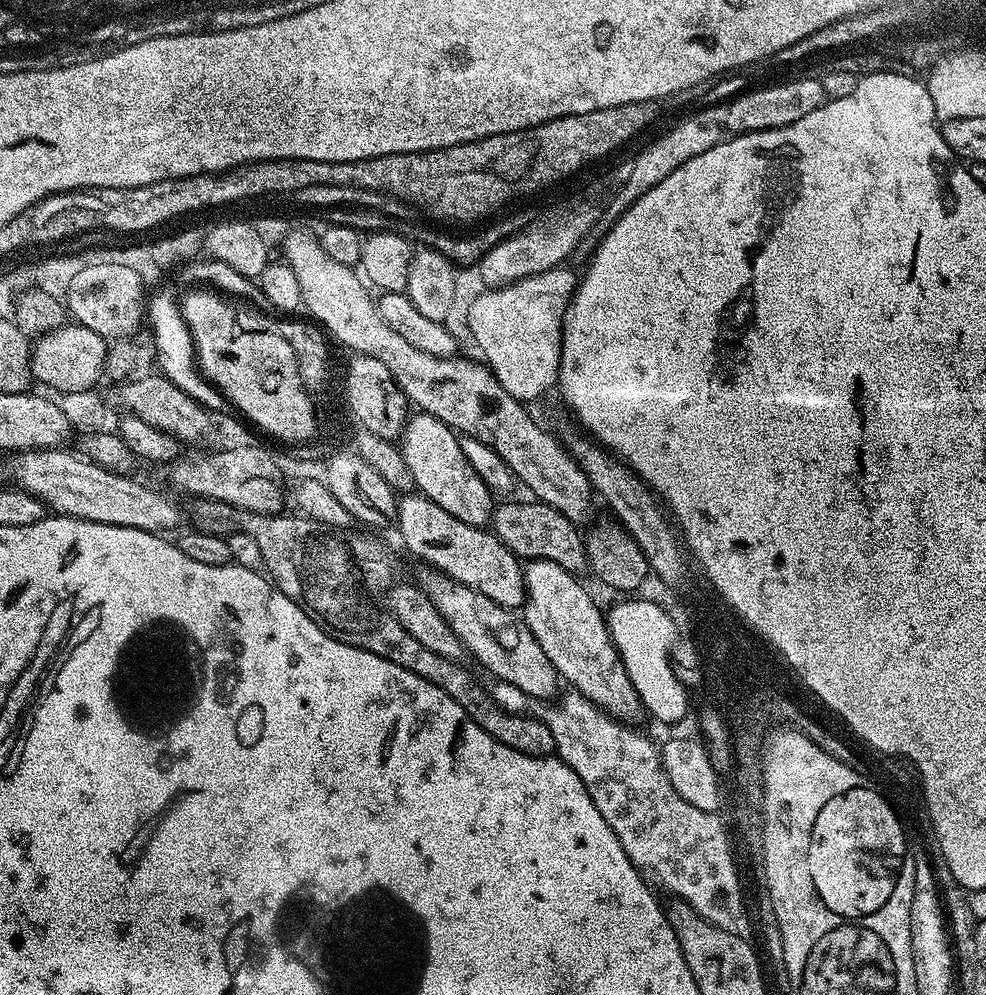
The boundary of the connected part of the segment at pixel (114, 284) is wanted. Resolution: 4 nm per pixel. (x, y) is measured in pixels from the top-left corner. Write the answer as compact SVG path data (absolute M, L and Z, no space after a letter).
M88 268L87 271L76 276L76 280L72 282L72 287L66 291L66 307L69 317L75 323L94 330L94 334L103 336L105 341L111 342L113 340L132 338L137 335L135 332L139 330L140 323L143 325L146 320L146 289L138 272L128 271L128 268Z

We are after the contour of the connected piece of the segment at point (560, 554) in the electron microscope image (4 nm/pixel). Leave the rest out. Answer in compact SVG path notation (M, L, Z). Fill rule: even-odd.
M497 503L490 521L491 531L495 532L501 542L515 556L520 557L521 561L549 560L573 574L585 571L585 537L582 535L581 529L548 504L531 503Z

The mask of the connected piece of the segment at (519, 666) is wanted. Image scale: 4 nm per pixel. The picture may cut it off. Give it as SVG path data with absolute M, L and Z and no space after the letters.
M424 566L421 569L416 578L418 587L434 602L435 608L463 643L465 651L476 657L484 669L496 676L497 681L517 686L531 699L550 700L557 695L556 688L560 682L553 664L546 658L523 619L486 595L454 582L434 567Z

